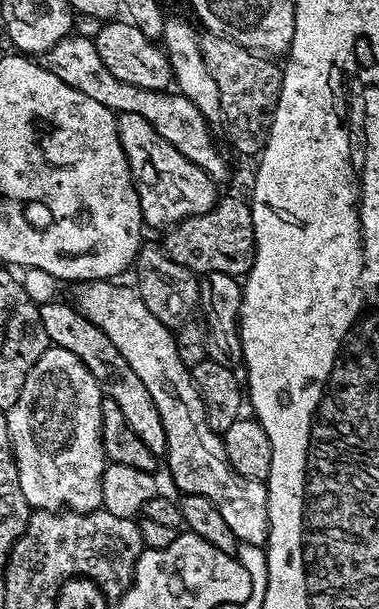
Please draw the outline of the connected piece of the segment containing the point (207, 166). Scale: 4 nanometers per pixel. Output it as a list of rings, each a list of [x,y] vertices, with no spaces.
[[[69,36],[53,47],[46,54],[46,65],[54,76],[58,76],[70,88],[78,88],[82,96],[90,96],[90,100],[98,100],[98,104],[106,104],[117,115],[133,114],[142,116],[150,125],[155,126],[159,134],[166,140],[170,140],[178,152],[200,168],[217,184],[223,184],[228,178],[228,162],[224,159],[222,151],[216,147],[216,138],[212,135],[213,128],[202,112],[179,92],[168,90],[147,90],[138,88],[134,84],[126,84],[126,80],[118,80],[106,64],[102,64],[102,56],[98,56],[98,48],[95,41],[88,36],[75,38]]]

